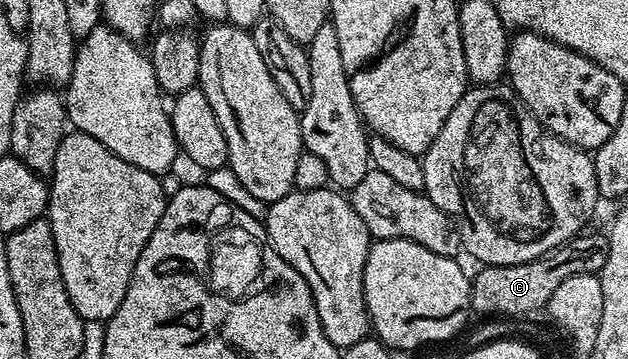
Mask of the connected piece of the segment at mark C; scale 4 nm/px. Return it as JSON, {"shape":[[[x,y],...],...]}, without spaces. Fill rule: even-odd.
{"shape":[[[579,234],[530,263],[483,266],[482,272],[478,276],[475,274],[470,284],[470,311],[479,311],[482,317],[530,317],[533,311],[541,312],[562,282],[577,275],[601,272],[604,261],[608,261],[607,236],[586,234]]]}

